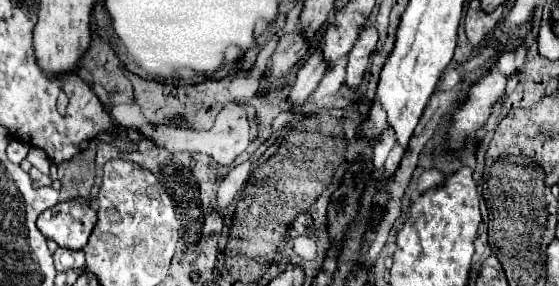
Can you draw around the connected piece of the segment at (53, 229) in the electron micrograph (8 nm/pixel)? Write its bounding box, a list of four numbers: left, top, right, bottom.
[38,202,96,250]

